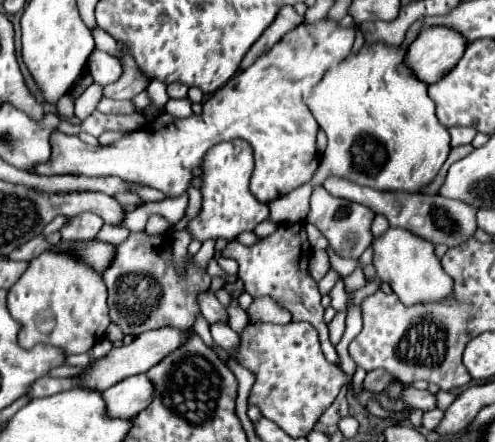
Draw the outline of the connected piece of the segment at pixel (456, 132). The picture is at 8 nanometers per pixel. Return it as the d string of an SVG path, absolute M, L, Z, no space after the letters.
M448 127L448 131L450 131L450 137L452 137L452 147L464 145L464 143L472 143L474 135L478 133L472 127Z

